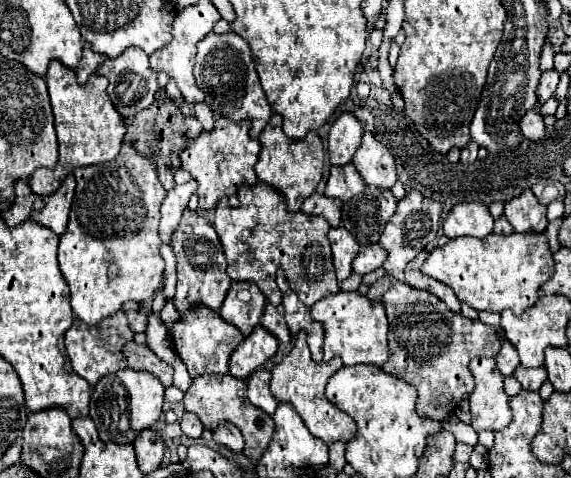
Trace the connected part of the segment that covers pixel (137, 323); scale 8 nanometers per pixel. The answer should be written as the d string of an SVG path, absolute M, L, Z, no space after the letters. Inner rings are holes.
M127 311L125 313L127 315L127 321L129 321L129 327L133 329L133 331L145 331L145 325L147 325L147 317L143 315L143 313L139 313L139 311Z

